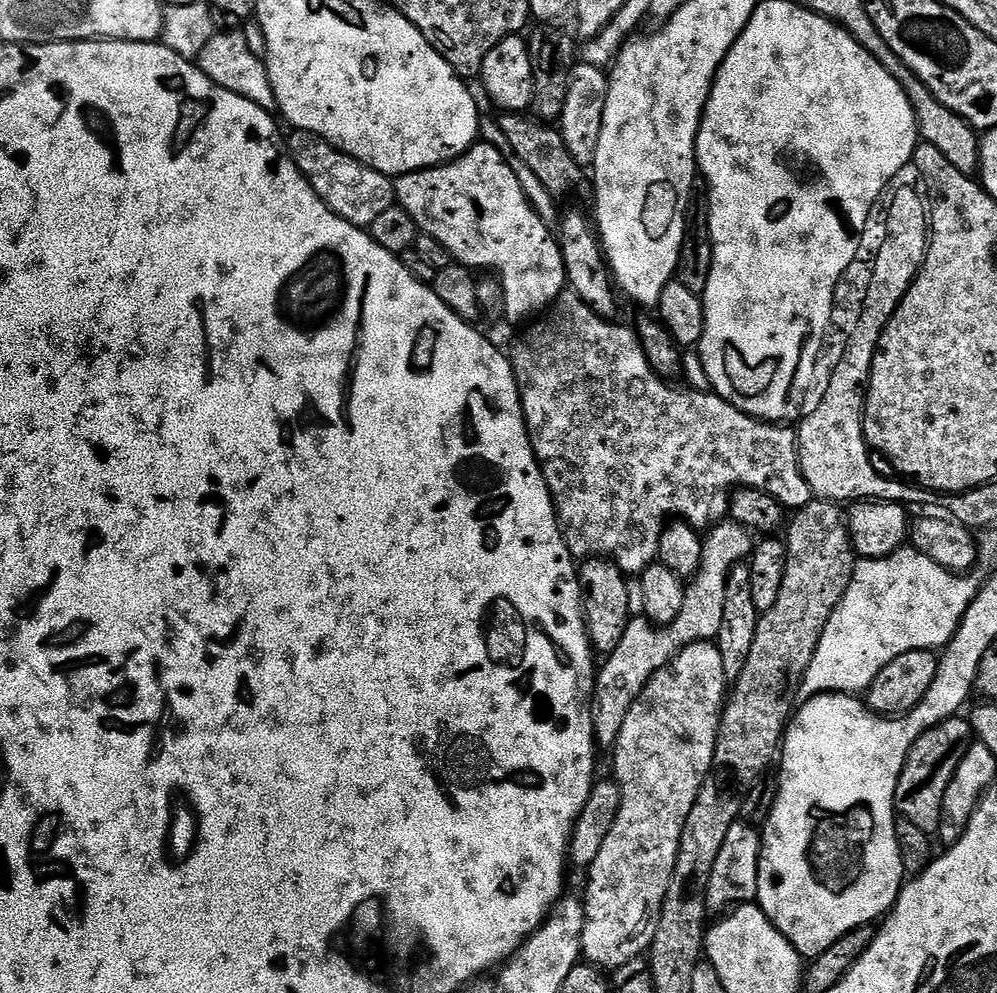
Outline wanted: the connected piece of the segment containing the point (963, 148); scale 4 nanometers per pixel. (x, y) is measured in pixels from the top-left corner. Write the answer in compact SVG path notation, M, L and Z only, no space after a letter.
M875 30L869 31L866 44L872 55L879 60L880 65L904 88L905 95L911 100L912 108L916 112L916 127L919 139L925 144L936 146L942 152L943 157L946 158L946 162L950 162L950 166L969 174L975 173L980 166L981 137L978 135L977 129L971 128L960 116L955 116L949 108L938 103L932 97L932 92L929 91L928 87L921 80L916 79L912 71L893 52L888 51L886 42Z

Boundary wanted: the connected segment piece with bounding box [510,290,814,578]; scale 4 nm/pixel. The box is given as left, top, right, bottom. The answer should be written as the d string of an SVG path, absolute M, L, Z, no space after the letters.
M565 290L561 292L547 315L537 319L533 323L536 325L513 346L512 352L510 351L512 368L516 372L516 384L520 388L520 401L524 421L528 427L528 437L536 461L539 462L542 474L546 478L546 486L552 495L556 517L560 520L560 531L564 533L564 541L567 542L568 550L573 557L611 560L620 567L625 577L636 578L650 565L657 563L660 555L660 539L669 521L673 518L683 518L697 530L711 530L729 515L728 501L737 488L756 488L759 492L773 496L777 505L785 509L799 510L811 502L814 497L800 469L798 436L791 427L757 420L755 416L739 412L733 404L728 404L711 391L679 392L678 389L672 388L676 386L667 380L661 380L650 366L644 348L640 344L640 337L635 331L631 327L623 328L620 324L612 323L616 322L594 314L594 310L590 310L590 306L586 306L586 302L578 298L578 294Z

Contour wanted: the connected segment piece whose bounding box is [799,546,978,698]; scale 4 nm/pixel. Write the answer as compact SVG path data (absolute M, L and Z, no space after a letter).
M905 546L880 560L861 559L852 571L852 581L846 594L834 614L830 614L826 630L822 630L822 638L818 642L814 658L800 683L799 695L811 698L833 692L864 694L874 678L878 678L878 674L886 670L886 666L890 666L894 658L910 654L914 650L943 650L960 628L970 602L974 602L978 584L972 578L971 575L957 574L938 566L930 558L926 558L926 554L917 552L911 546Z

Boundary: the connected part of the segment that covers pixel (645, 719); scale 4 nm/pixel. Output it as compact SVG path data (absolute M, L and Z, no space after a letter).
M697 642L682 649L669 664L652 675L640 697L630 706L626 722L614 745L616 773L622 806L598 858L586 869L588 889L582 893L584 901L584 929L582 930L583 959L601 970L620 968L631 960L645 955L652 947L658 926L662 902L674 874L682 830L690 810L698 798L700 788L712 768L716 749L716 732L720 729L720 715L724 713L726 689L730 681L722 670L722 654L715 643Z

